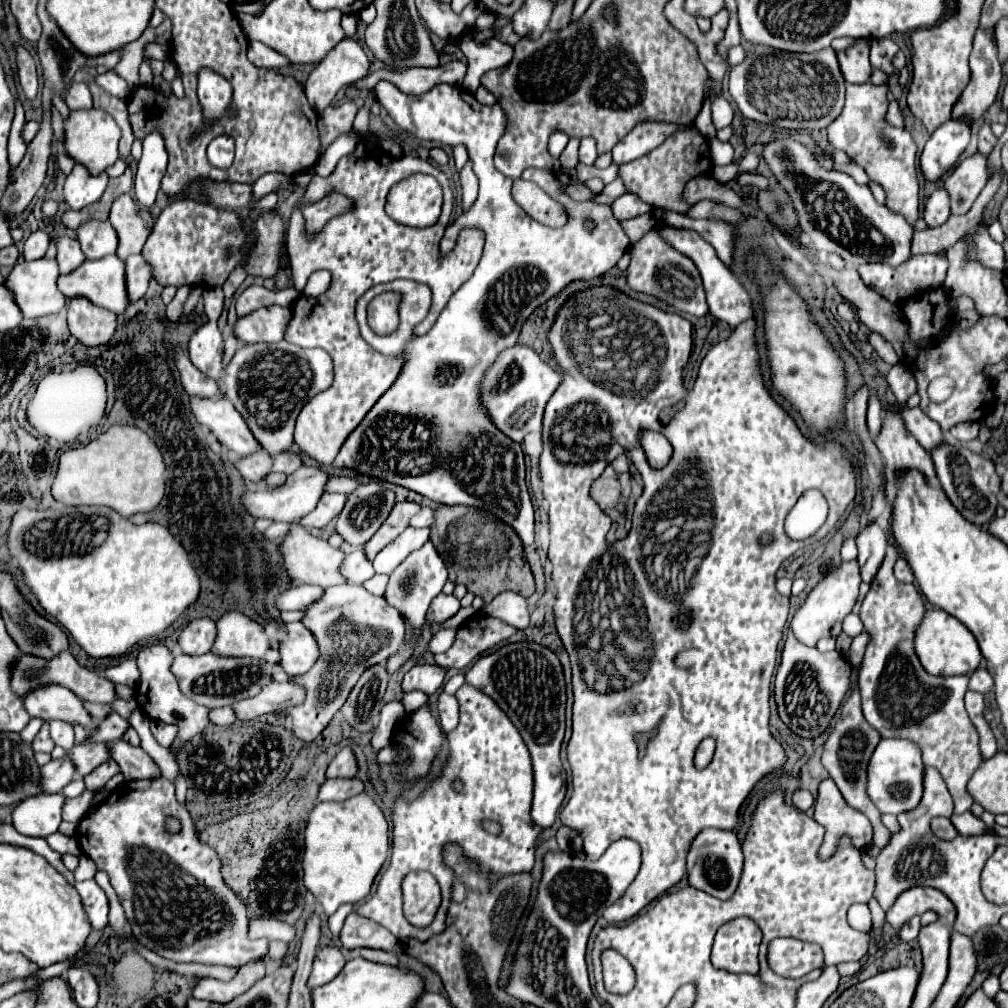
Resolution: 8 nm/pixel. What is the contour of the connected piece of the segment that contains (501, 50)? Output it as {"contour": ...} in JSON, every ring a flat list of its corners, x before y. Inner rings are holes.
{"contour":[[496,38,478,42,478,40,462,40,460,42,460,50,468,62,468,74,462,82,464,88,468,88,468,92,476,92,476,88,480,86,480,76,488,70,494,68,502,68,512,60,512,46,498,42]]}

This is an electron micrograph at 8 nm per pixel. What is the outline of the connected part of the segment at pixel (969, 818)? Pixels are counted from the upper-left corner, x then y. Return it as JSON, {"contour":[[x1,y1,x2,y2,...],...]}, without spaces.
{"contour":[[964,812,964,814,952,814,952,824,956,826,956,830,964,836,974,836,974,834,982,834,982,832,988,832,986,824,974,816,972,812]]}

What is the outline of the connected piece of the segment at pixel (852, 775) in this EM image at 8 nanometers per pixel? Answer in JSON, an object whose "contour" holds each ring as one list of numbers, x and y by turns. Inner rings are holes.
{"contour":[[854,686,852,692,844,698,844,704,840,706,838,716,834,718,834,724,828,730,828,738,826,738,826,744,824,744,824,750,822,750,822,766,828,770,830,778,836,782,844,800,852,808,856,808,856,810,860,810,862,814,868,816,868,820,872,822,872,828,874,828,872,840,878,848,882,848,882,846,886,846,890,832,884,828,884,824,880,822,880,812,876,810,876,806,866,796,866,766,868,766,872,750,876,748,878,742,880,742,880,734,876,730,872,730,870,724,864,720,862,710,860,710,860,692]]}

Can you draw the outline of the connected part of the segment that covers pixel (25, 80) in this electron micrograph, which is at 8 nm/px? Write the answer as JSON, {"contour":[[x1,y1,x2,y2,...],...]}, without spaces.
{"contour":[[22,44,16,46,16,76,22,86,22,92,26,100,34,100,38,92,38,74,36,74,36,62]]}

